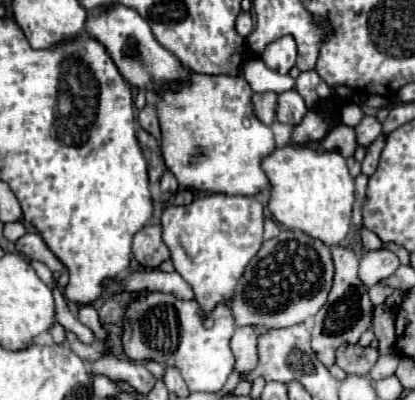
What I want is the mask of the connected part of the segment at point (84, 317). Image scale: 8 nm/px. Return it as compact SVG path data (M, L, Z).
M90 304L80 306L80 314L78 314L78 316L80 316L80 322L82 322L82 324L86 324L88 328L92 328L92 332L96 334L96 340L98 340L98 342L104 342L104 340L106 340L106 332L104 332L100 320L98 320L98 312L96 312Z

